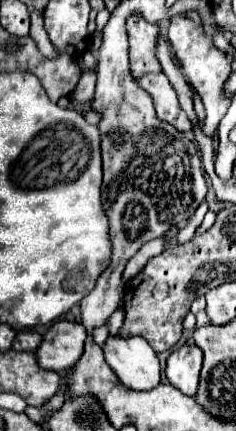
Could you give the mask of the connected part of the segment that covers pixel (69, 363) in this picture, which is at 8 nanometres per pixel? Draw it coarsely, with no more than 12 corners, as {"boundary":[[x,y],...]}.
{"boundary":[[54,322],[36,350],[40,368],[72,368],[84,352],[86,328]]}

